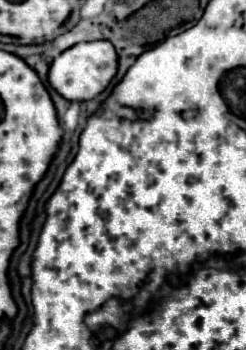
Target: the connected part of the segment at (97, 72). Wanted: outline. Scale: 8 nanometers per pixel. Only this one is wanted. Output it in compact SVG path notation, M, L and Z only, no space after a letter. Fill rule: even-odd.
M104 39L84 41L72 45L50 63L48 83L54 91L58 91L68 101L84 101L96 97L106 89L110 79L116 75L116 67L118 67L118 55L114 45L110 45L110 41Z

